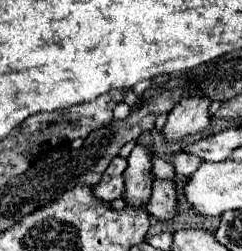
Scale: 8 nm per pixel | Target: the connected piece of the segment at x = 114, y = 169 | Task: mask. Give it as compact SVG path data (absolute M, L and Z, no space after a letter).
M115 157L109 165L109 169L103 173L101 181L93 187L93 195L101 201L113 201L119 199L123 193L123 171L125 171L125 163L117 163L123 161L123 157Z

